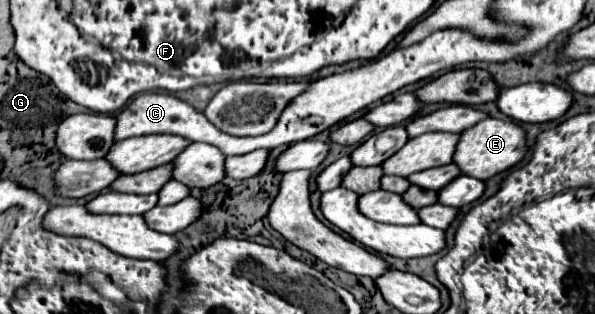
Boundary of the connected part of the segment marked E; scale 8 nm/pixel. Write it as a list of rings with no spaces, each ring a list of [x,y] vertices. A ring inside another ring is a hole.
[[[483,120],[477,128],[471,128],[471,132],[461,134],[461,144],[457,144],[457,156],[455,164],[461,168],[465,176],[477,178],[477,180],[489,180],[499,172],[505,172],[519,164],[525,154],[529,152],[529,142],[527,142],[527,132],[515,124],[515,122],[505,122],[505,120]]]

